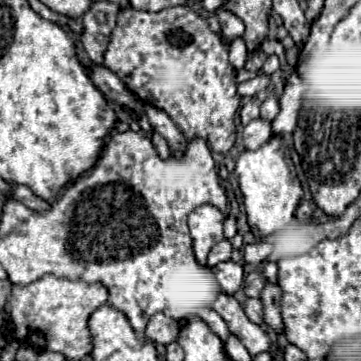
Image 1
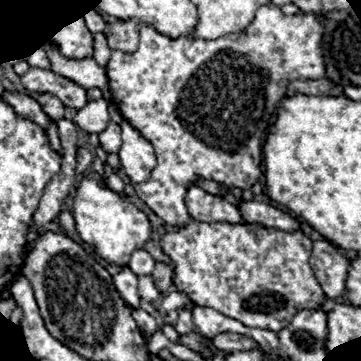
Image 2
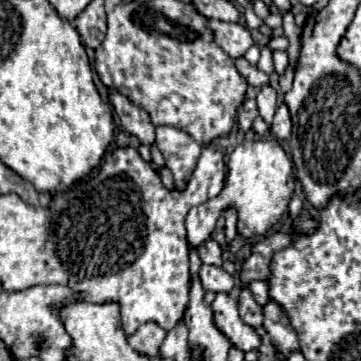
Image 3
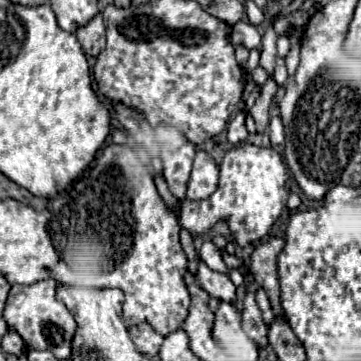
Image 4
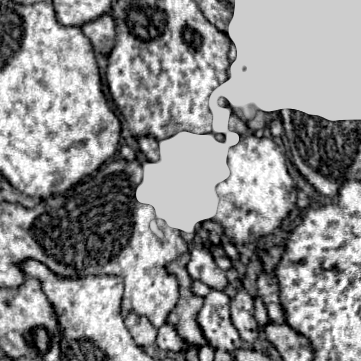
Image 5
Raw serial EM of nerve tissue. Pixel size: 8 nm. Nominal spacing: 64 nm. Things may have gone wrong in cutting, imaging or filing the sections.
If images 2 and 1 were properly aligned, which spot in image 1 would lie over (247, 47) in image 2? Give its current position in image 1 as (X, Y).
(54, 260)

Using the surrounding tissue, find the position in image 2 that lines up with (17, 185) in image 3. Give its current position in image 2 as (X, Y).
(322, 85)

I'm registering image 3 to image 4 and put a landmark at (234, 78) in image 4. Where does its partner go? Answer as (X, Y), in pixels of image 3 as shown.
(235, 79)

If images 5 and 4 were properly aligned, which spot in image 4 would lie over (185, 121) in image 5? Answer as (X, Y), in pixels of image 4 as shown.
(183, 121)

